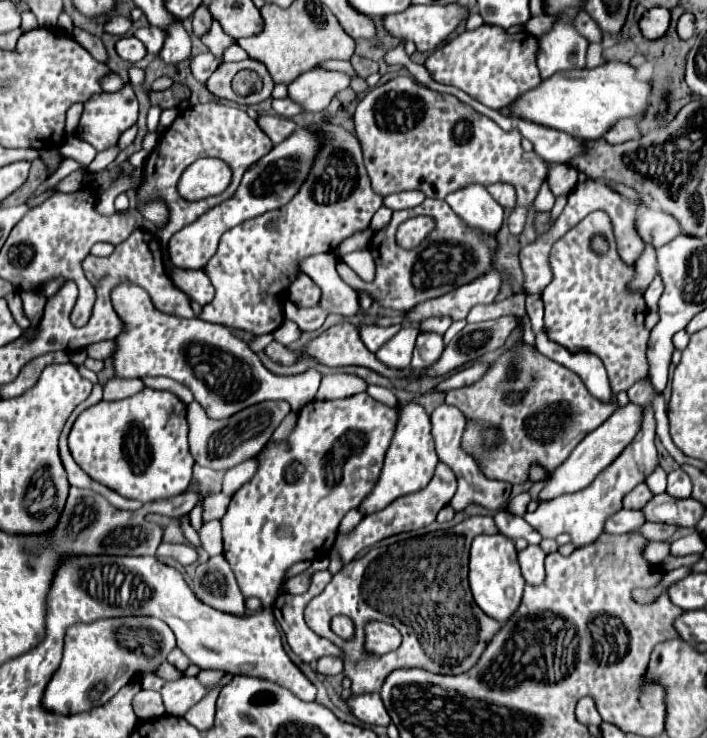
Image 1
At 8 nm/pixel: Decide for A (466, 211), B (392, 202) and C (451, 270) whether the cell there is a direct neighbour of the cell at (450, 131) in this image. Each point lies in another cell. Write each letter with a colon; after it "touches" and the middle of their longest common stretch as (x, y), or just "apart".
A: touches (463, 187)
B: touches (407, 190)
C: touches (435, 197)

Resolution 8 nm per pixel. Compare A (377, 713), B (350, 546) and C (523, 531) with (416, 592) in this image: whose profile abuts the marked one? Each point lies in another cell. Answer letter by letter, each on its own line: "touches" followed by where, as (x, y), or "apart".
A: touches (365, 693)
B: touches (360, 554)
C: touches (496, 524)

